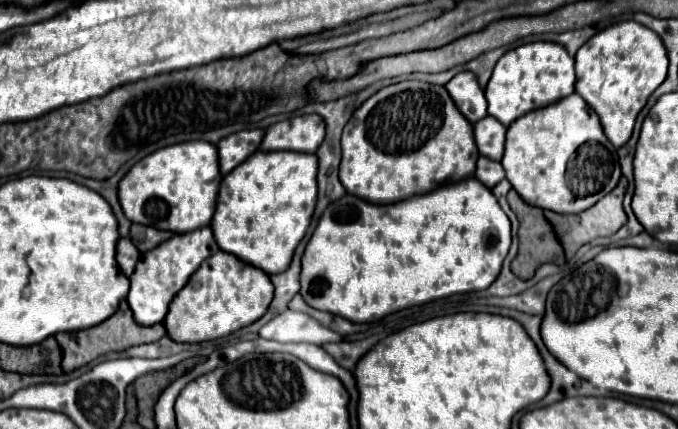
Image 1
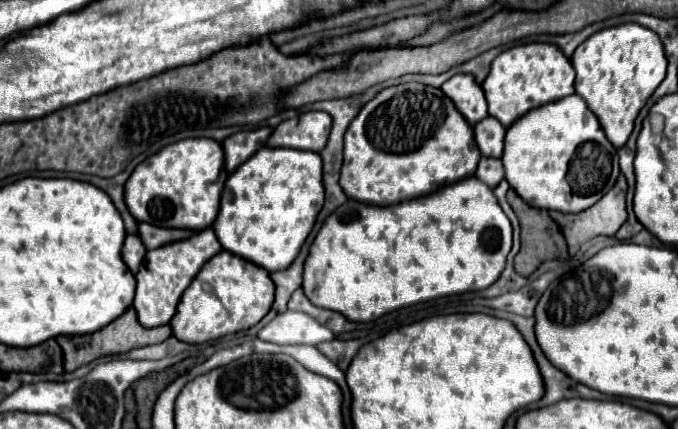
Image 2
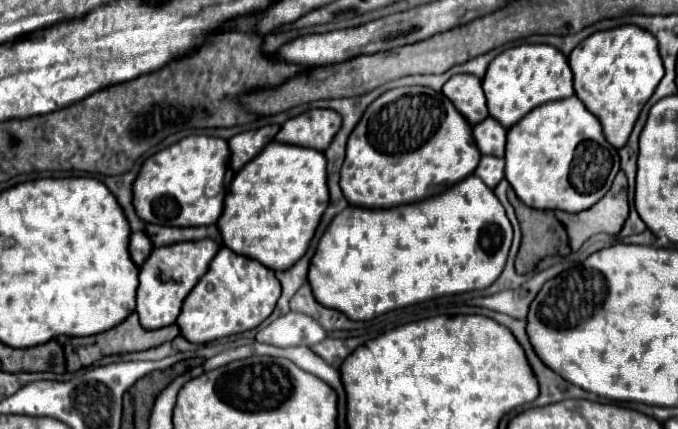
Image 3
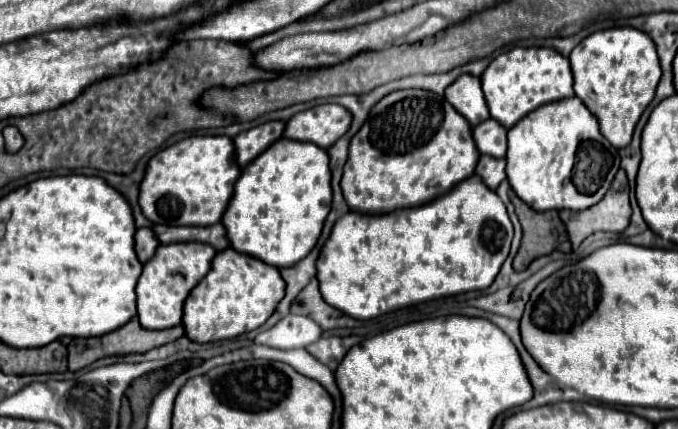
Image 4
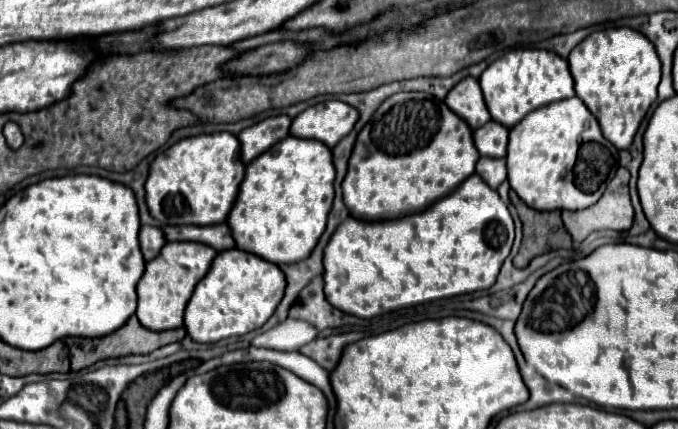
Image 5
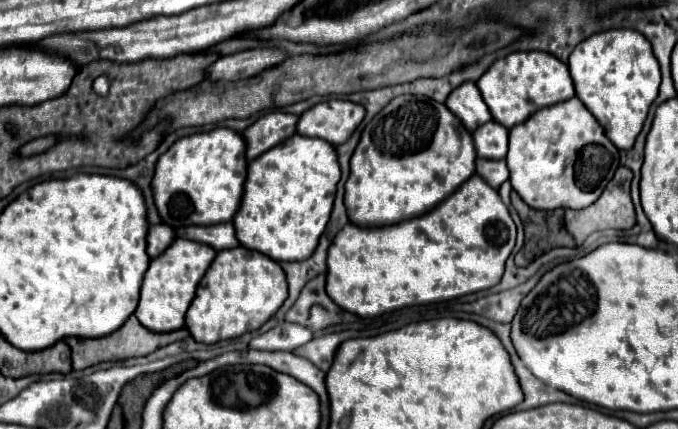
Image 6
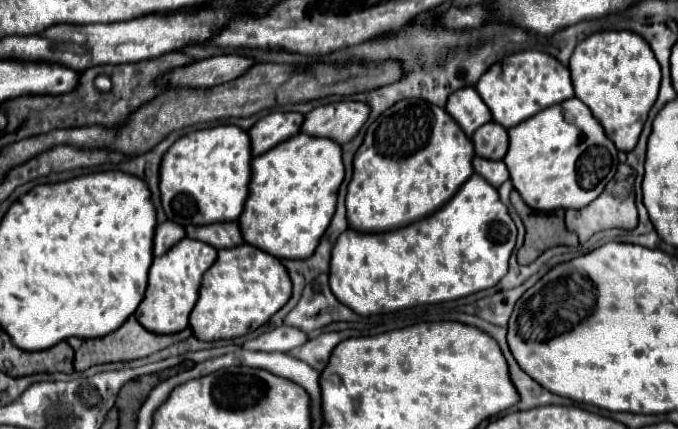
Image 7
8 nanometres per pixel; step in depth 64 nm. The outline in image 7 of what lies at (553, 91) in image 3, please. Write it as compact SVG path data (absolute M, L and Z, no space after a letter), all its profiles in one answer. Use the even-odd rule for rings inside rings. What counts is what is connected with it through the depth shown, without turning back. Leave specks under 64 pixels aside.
M524 50L502 58L492 68L488 68L488 72L484 72L476 84L476 90L484 104L490 108L494 122L504 128L512 128L542 108L560 104L574 96L570 70L562 66L554 56L538 50Z

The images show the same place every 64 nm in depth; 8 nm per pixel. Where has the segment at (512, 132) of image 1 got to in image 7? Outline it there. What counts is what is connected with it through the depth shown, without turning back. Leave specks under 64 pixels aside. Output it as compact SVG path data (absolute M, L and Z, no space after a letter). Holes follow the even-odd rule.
M578 98L540 110L536 116L524 120L524 124L510 128L508 134L510 146L504 162L514 188L532 210L580 210L596 200L616 174L618 150L594 114Z

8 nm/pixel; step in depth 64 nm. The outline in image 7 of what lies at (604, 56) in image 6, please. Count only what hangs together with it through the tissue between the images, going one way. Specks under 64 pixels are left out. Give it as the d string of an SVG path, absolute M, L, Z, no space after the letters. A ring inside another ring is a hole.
M606 30L582 40L570 58L570 74L580 98L618 150L632 150L660 88L660 64L648 42L630 30Z

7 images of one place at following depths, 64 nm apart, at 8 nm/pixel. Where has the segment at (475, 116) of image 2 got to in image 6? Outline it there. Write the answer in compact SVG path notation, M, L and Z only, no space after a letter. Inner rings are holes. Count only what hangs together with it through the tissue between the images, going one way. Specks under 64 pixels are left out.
M466 82L460 84L460 88L456 88L448 100L446 106L462 120L462 124L474 132L476 128L480 128L482 124L486 124L488 120L492 120L488 106L482 100L482 94L478 90L478 86L474 82Z

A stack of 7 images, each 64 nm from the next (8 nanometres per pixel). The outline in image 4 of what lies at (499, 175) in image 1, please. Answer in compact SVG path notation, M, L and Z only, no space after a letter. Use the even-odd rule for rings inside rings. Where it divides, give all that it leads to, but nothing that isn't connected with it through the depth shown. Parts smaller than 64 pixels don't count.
M480 156L480 162L478 162L478 166L476 166L476 174L484 180L484 184L488 184L488 188L496 190L498 184L506 178L504 166L506 166L506 160L504 160L504 158Z

